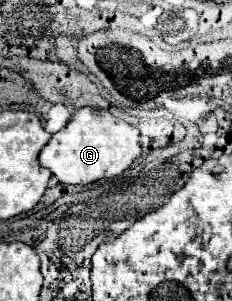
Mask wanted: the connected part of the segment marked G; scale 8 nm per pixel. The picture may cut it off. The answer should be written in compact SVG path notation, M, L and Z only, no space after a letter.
M79 108L69 124L51 136L39 154L41 166L49 168L53 176L63 184L91 184L123 174L131 162L141 154L139 128L129 122L121 122L109 110Z

